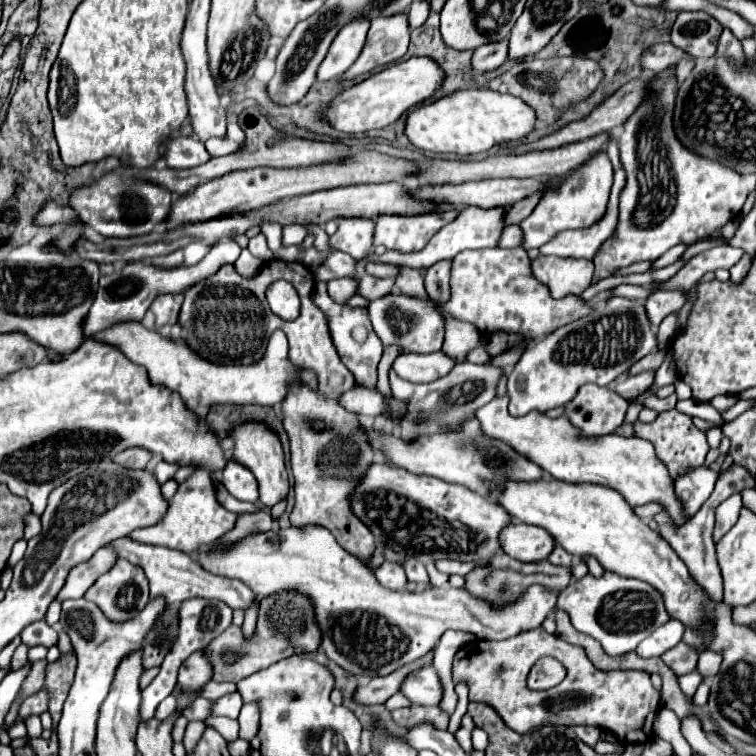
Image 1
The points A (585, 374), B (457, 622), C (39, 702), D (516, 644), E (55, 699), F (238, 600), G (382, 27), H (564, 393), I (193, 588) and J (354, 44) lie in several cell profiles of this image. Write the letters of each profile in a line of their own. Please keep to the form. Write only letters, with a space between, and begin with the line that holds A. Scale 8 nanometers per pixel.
A H
B
C
D
E
F I
G
J

